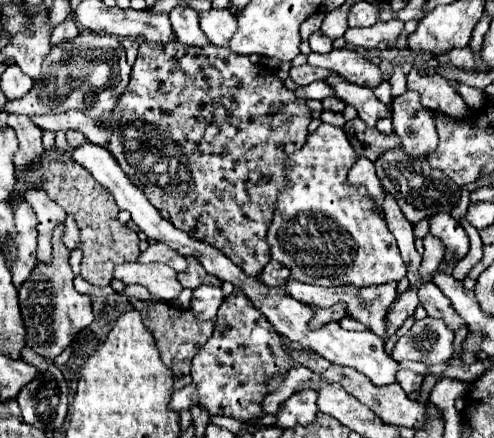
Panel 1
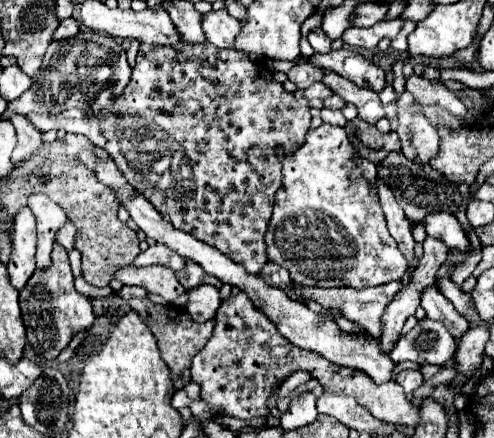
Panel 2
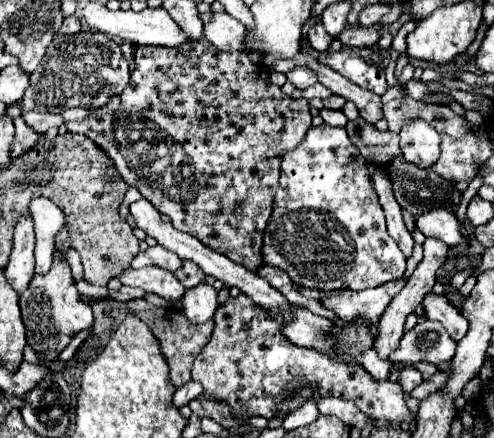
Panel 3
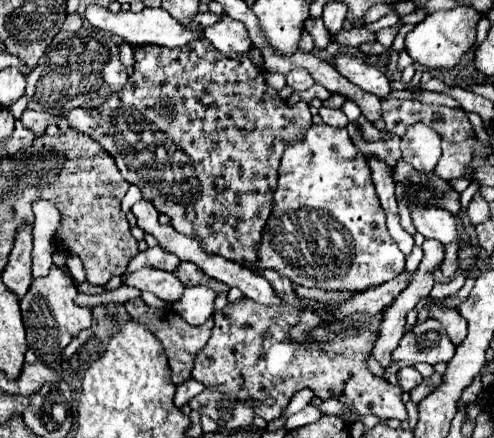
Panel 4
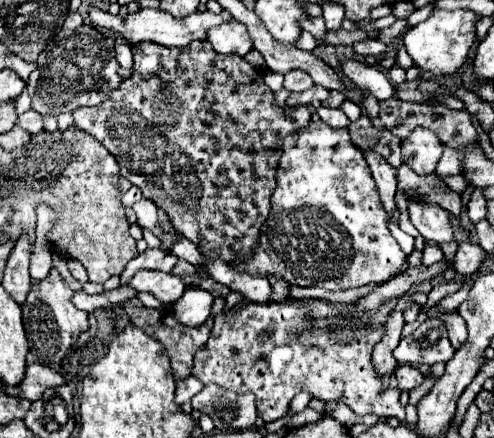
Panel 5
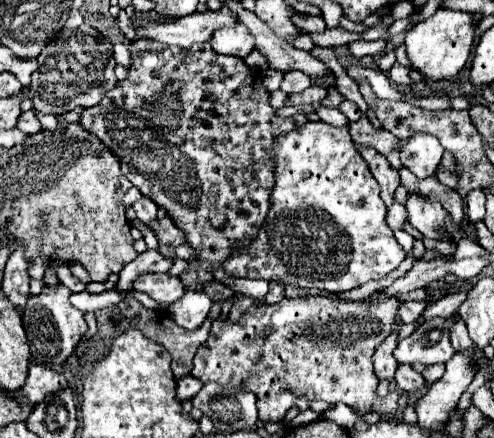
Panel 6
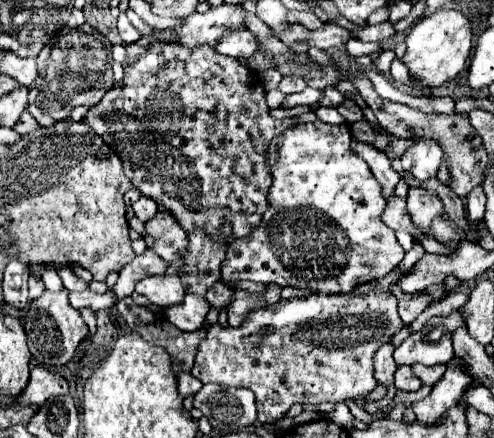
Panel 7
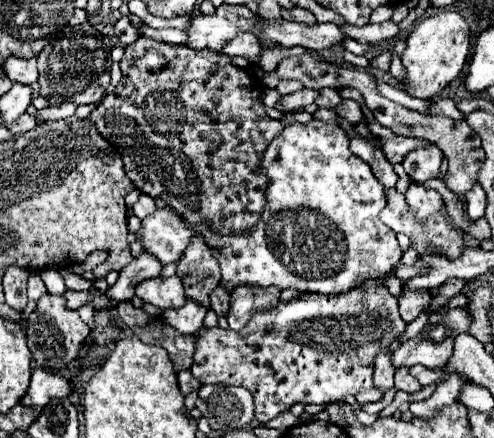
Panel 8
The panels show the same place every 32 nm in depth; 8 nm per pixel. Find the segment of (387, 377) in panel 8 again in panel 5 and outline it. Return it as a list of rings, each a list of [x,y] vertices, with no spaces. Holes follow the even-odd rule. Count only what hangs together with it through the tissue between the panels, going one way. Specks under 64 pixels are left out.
[[[432,280],[422,282],[422,284],[414,286],[408,294],[400,296],[396,310],[390,314],[390,320],[388,320],[388,324],[386,324],[386,336],[376,344],[374,354],[372,354],[374,368],[376,368],[376,374],[378,374],[380,378],[384,378],[384,376],[392,376],[394,370],[396,370],[396,366],[398,366],[396,360],[392,358],[392,350],[394,350],[394,348],[398,346],[398,342],[400,342],[400,332],[402,332],[402,326],[404,326],[402,310],[404,310],[410,302],[414,302],[414,300],[410,298],[410,294],[414,294],[416,290],[428,294],[428,292],[432,290]]]

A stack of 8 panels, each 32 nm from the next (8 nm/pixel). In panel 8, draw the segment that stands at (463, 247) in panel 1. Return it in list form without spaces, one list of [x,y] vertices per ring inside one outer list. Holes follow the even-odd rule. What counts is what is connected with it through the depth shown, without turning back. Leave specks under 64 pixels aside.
[[[414,182],[406,190],[406,202],[410,208],[416,210],[416,216],[420,220],[426,220],[426,216],[442,210],[442,206],[444,206],[442,196],[436,190],[428,190],[428,188],[414,184]]]

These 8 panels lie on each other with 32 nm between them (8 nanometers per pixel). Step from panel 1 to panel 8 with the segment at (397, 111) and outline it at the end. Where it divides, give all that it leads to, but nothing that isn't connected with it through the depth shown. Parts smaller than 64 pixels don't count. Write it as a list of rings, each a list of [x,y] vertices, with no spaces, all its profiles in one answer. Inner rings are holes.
[[[436,146],[414,150],[406,156],[402,162],[406,174],[412,180],[428,180],[428,178],[440,178],[440,164],[442,164],[442,152]]]

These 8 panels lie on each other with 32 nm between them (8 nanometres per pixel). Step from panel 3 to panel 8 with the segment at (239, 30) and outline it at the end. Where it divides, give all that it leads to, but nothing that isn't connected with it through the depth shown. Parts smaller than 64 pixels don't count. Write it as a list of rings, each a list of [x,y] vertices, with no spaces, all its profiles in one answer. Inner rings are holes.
[[[242,32],[232,42],[228,42],[222,48],[222,52],[226,56],[242,56],[250,64],[256,64],[258,58],[260,58],[260,52],[262,52],[262,44],[260,44],[260,40],[252,32]]]

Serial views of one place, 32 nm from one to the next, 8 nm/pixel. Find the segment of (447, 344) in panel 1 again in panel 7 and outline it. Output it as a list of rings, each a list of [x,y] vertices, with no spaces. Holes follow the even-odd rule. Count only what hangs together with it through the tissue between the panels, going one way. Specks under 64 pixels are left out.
[[[454,310],[448,316],[434,316],[426,322],[426,326],[408,336],[396,350],[394,360],[396,366],[412,366],[412,364],[424,364],[424,366],[436,366],[436,364],[448,364],[452,360],[452,334],[456,328],[464,324],[464,316],[460,310]]]

